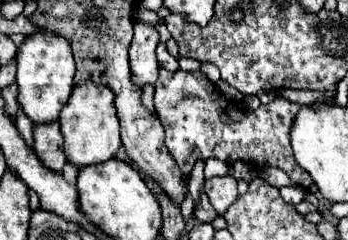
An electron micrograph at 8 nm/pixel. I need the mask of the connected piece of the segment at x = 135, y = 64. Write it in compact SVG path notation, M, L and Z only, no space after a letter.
M135 25L135 37L129 47L131 81L137 87L153 85L157 81L159 63L155 59L155 47L159 43L159 33L149 25Z

